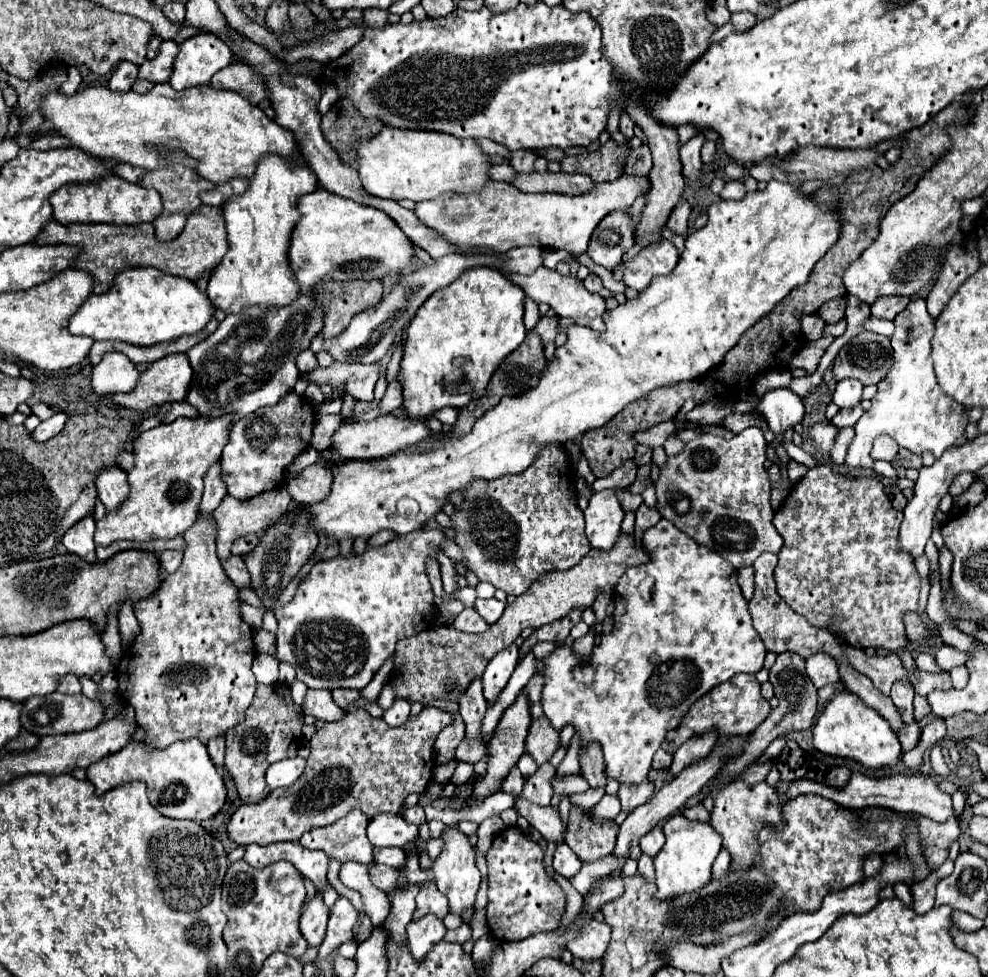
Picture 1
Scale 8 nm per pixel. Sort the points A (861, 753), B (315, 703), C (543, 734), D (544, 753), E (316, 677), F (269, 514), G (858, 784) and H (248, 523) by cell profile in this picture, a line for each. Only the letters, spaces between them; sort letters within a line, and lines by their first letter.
A
B
C D
E
F H
G

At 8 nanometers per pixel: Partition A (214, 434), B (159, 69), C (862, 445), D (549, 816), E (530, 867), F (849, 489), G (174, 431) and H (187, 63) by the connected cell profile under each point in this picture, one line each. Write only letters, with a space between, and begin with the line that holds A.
A G
B
C
D
E
F
H

